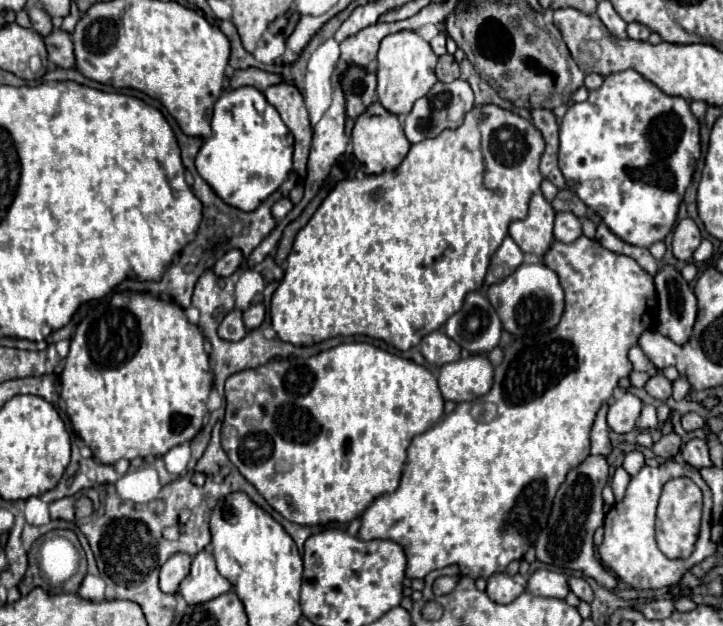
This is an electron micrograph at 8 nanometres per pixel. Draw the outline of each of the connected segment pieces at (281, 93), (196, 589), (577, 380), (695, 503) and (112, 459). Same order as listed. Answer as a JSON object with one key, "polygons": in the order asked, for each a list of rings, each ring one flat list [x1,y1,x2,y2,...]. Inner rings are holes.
{"polygons":[[[280,82,270,86,266,92,266,100,280,112,284,124,290,128,294,136,294,172,298,176,306,174,306,162,312,142,312,126,308,120,308,110,304,106,304,98,300,90,290,82]],[[202,550,194,556,190,574,180,582,178,592,184,596,188,604,202,604,228,592,230,588,232,584,216,570,212,552]],[[580,236,572,244,564,244,564,242,554,240,552,246,542,256,542,262,558,274,560,284,562,284,564,294,566,294,564,314,562,314,560,322,548,332,548,336,544,340,536,340,536,338,532,340,528,336,526,338,514,338,504,350,504,360,494,368,494,384,492,384,490,392,486,396,480,396,480,398,472,400,472,402,456,404,452,414,442,416,430,430,414,436,412,444,408,446,408,458,406,458,406,464,404,464,404,470,402,470,400,486,390,494,378,496,362,514,362,526,360,526,358,536,362,540,374,540,374,538,386,540,388,538,388,540,396,540,398,544,402,544,404,552,408,556,408,568,406,568,408,578,424,578,432,570,446,568,446,566,452,566,452,564,456,564,464,576,470,576,474,580,476,578,488,578,496,572,504,572,506,566,512,560,522,560,524,558,528,546,536,542,536,536,540,534,540,530,548,522,548,514,550,514,550,508,552,508,556,488,560,488,560,484,564,482,564,476,568,474,570,468,574,468,576,464,580,464,582,460,586,460,590,456,590,428,594,424,596,412,606,400,612,398,612,392,618,386,618,382,622,378,630,376,630,372,632,372,632,362,628,358,628,350,632,346,638,346,640,334,650,330,652,322,656,320,654,278,644,268,640,268,638,262,632,260,630,256,610,252,598,240],[488,402,496,406,496,418,490,420,490,422,488,422]],[[672,478,666,482,666,492,660,496,656,512,656,542,668,558,688,558,700,534,702,492,690,478]],[[118,292,112,294,110,298,92,302,88,306,86,316,80,320,80,324,74,330,74,336,70,340,70,352,64,360,64,370,60,374,60,398,64,400,64,410,74,426,74,430,80,434,80,438,86,442,86,446,92,450,94,458,98,458,104,464,116,464,120,458,126,460,134,460,134,458,146,458,146,456,164,456,170,448,190,442,198,430,204,424,204,416,208,412,206,404,208,404,208,394,212,388,212,372,210,372,210,364,208,364,208,354,204,352,204,336,202,330,196,324,190,324,184,308,180,308,174,300,162,300,154,294,148,292]]]}

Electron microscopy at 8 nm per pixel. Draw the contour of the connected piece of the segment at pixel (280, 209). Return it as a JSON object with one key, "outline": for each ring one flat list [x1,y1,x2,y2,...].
{"outline":[[280,198,280,200,272,206,272,216,274,216,276,220,282,220,290,210,292,210,292,202,290,202,288,198]]}

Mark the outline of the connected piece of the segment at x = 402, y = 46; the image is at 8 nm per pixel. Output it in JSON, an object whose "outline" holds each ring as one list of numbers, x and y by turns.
{"outline":[[400,30,400,32,388,34,380,44,378,72,376,72,378,100,382,102,382,106,396,116,408,114,412,110,412,104,420,96,426,96,428,90,436,84,436,74,434,74,436,60,438,56,432,52,430,44,422,36,418,36,418,32]]}

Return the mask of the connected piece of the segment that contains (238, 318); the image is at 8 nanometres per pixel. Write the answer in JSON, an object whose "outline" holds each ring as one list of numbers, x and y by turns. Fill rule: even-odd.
{"outline":[[234,306,218,326,218,336,224,340,242,340,246,336,246,326,242,322,242,310]]}

